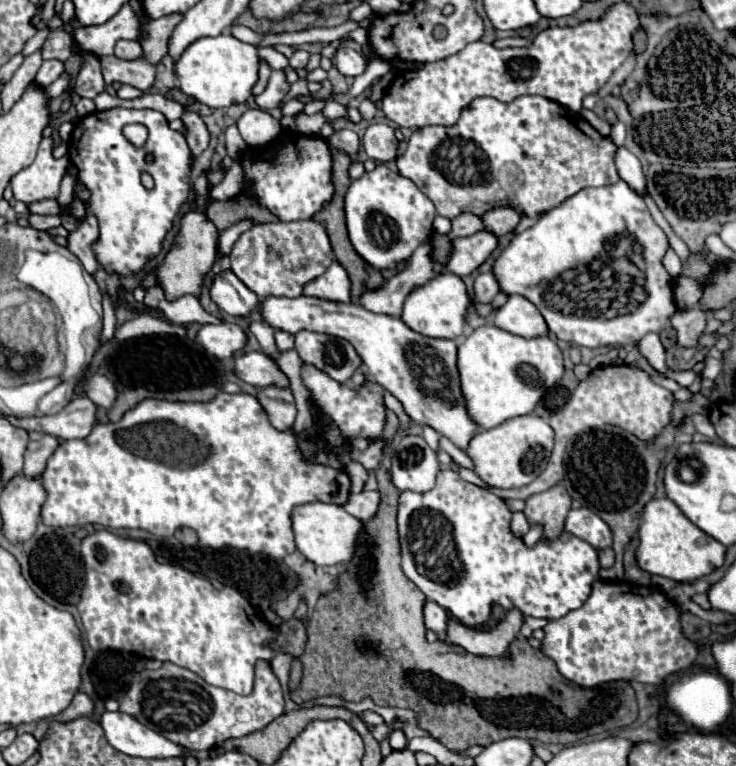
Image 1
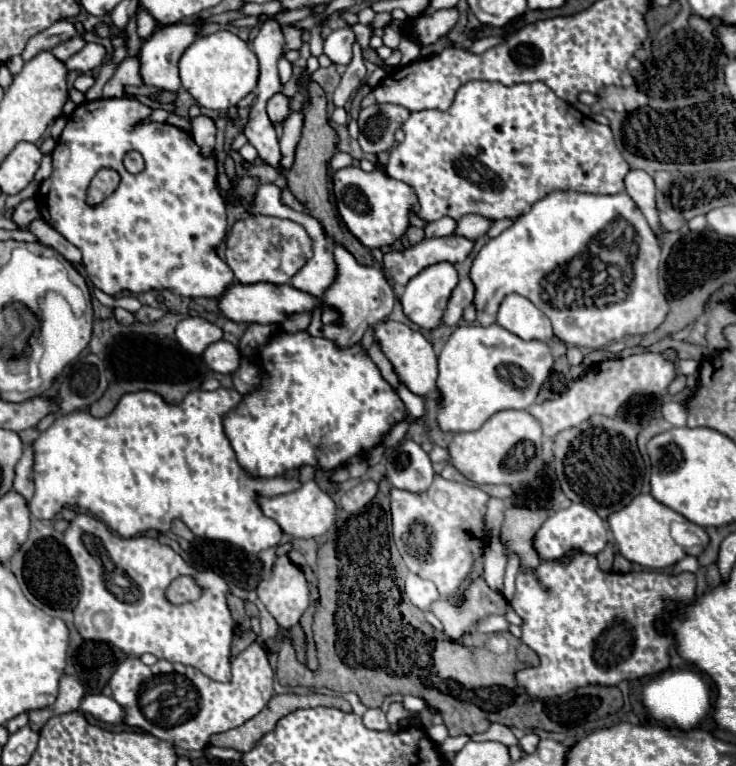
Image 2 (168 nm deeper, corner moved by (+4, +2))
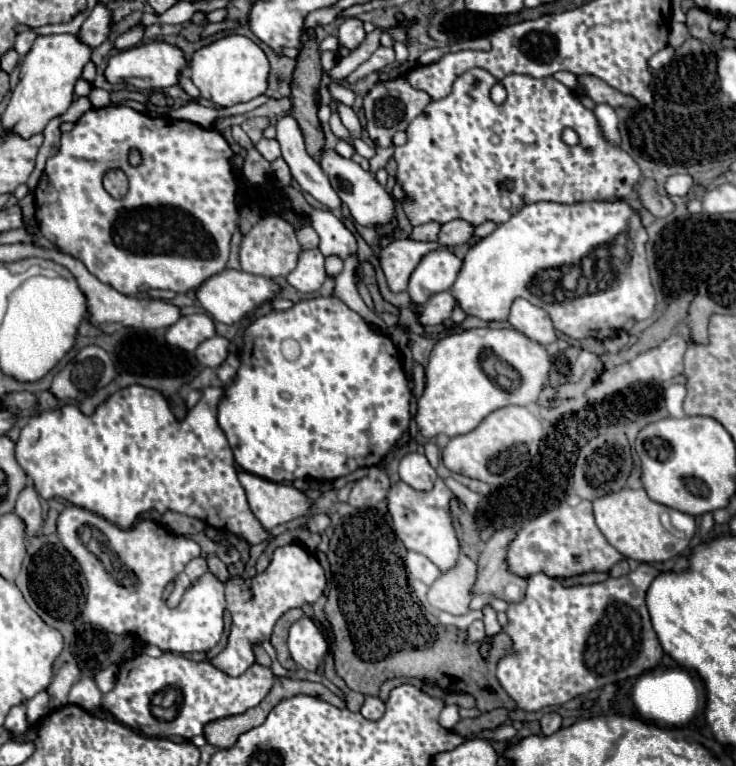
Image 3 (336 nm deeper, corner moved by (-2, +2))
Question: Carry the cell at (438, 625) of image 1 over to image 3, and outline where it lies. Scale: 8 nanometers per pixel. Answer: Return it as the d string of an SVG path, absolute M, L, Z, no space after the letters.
M409 551L407 553L405 567L411 573L411 577L421 579L425 585L431 585L439 577L439 573L441 573L437 565L433 565L429 559L425 559L425 555L421 555L417 551Z

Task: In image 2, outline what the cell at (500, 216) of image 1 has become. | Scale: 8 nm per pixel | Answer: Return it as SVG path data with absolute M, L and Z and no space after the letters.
M463 215L457 223L459 225L457 225L455 233L463 235L467 239L479 239L479 237L483 237L491 229L491 225L493 225L491 219L483 219L481 215Z

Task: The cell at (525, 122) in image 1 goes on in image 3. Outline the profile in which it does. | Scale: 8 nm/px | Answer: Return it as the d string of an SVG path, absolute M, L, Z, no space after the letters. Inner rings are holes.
M469 69L453 83L451 93L445 99L431 101L421 115L417 115L407 127L407 143L395 147L397 181L405 191L403 211L411 225L423 225L429 221L447 223L463 219L473 227L493 221L505 223L521 207L537 201L555 203L581 203L603 201L609 197L629 197L639 181L639 165L619 147L605 141L599 123L591 109L585 109L577 93L553 77L533 79L529 75L507 75L503 85L507 89L507 101L495 105L489 97L497 79L485 69ZM565 129L573 129L579 135L577 145L567 145L561 137Z

